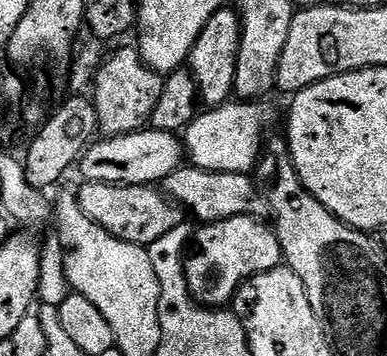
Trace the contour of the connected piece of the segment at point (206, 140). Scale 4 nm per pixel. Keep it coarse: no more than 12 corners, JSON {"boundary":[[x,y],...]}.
{"boundary":[[260,101],[201,110],[182,132],[187,162],[251,172],[266,143]]}

